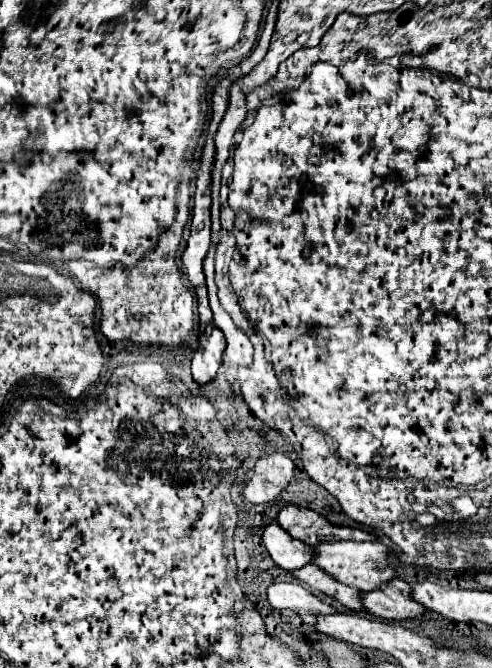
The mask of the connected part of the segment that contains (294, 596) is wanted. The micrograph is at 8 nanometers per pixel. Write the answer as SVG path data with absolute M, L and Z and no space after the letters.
M272 583L268 587L268 603L276 609L294 611L298 617L306 619L306 625L316 625L316 615L336 613L332 605L320 601L300 583Z

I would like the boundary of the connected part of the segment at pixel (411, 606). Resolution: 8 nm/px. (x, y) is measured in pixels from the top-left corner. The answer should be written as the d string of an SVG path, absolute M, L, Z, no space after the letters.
M392 579L378 591L370 591L362 595L362 603L368 613L390 619L390 621L406 621L416 619L426 613L426 607L420 603L414 603L410 599L412 587L404 579Z

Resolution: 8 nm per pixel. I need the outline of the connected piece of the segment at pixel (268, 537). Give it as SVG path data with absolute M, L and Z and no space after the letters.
M270 523L262 539L274 563L282 569L294 571L306 563L312 563L314 559L314 547L290 537L278 523Z

